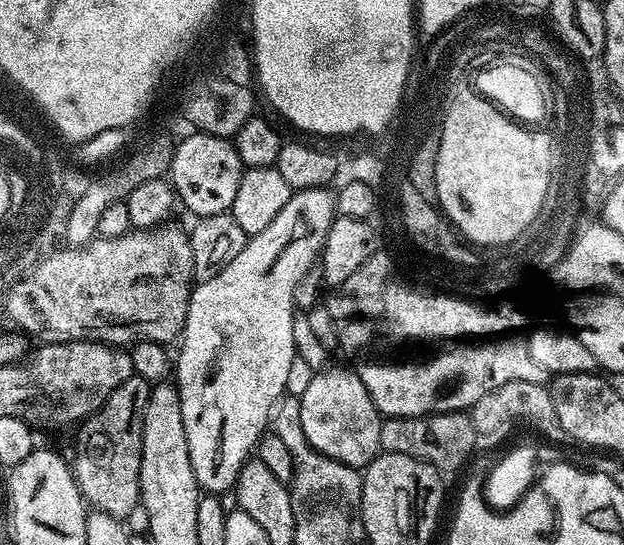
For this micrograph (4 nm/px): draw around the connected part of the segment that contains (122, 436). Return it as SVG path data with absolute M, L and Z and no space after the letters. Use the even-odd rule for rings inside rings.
M132 375L128 381L121 383L113 395L109 395L107 402L96 413L91 414L86 421L78 426L79 438L75 441L75 461L73 472L75 482L79 484L84 502L92 510L126 519L129 511L140 504L139 476L141 475L141 451L143 450L143 412L145 403L149 403L151 385L145 379Z

